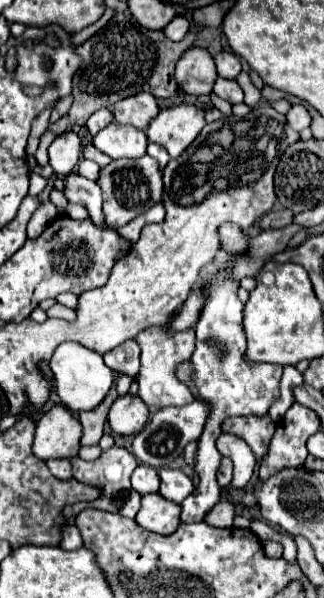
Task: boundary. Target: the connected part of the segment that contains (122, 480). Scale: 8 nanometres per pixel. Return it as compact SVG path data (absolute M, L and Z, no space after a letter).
M110 448L106 452L100 454L98 460L94 462L84 462L82 458L72 458L72 472L74 472L74 478L78 482L84 482L84 484L92 484L92 486L98 486L102 488L104 496L100 500L94 500L94 502L78 502L78 504L72 504L72 506L66 506L64 508L64 516L66 518L76 518L84 508L100 508L100 510L106 510L106 512L114 512L114 514L120 514L120 516L126 516L126 518L136 518L138 510L140 510L140 494L136 490L132 490L130 486L130 474L134 472L134 468L138 466L136 458L124 450L124 448Z

